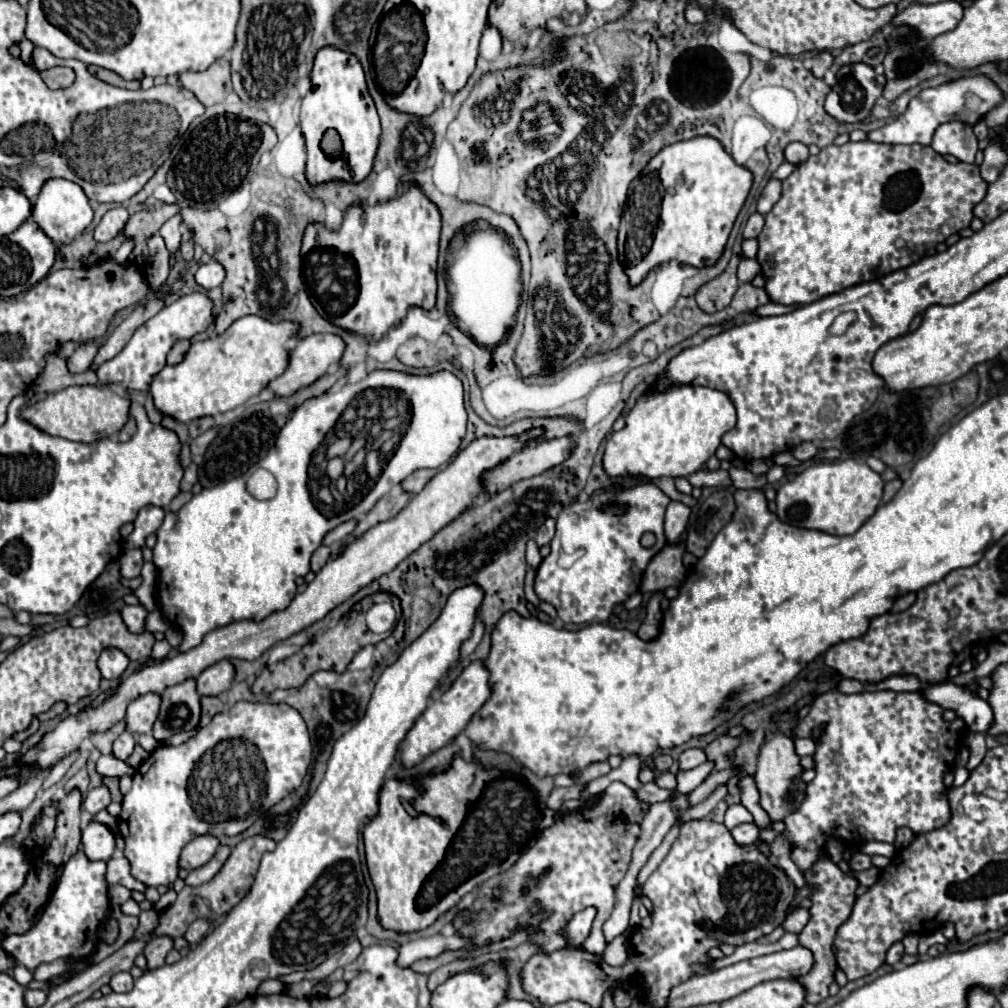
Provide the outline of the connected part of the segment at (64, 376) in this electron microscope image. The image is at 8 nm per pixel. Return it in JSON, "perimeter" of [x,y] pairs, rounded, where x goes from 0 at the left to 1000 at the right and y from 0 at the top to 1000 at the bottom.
{"perimeter":[[[55,349],[45,351],[45,363],[39,373],[33,377],[35,389],[57,389],[57,385],[66,385],[72,381],[96,381],[96,373],[90,365],[80,371],[70,371],[64,363],[64,357],[59,355]]]}

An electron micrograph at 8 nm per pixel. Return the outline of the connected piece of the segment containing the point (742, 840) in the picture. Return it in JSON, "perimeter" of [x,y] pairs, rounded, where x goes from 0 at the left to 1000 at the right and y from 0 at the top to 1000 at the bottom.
{"perimeter":[[[733,817],[725,823],[725,829],[731,839],[747,839],[751,837],[751,825],[753,821],[749,817]]]}

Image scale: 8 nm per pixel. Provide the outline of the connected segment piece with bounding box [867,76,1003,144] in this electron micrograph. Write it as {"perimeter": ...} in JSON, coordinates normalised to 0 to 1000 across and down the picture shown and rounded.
{"perimeter":[[[965,75],[965,77],[953,77],[947,81],[934,83],[930,87],[920,87],[912,91],[900,105],[898,113],[894,113],[890,119],[860,131],[860,139],[864,141],[876,141],[876,143],[924,143],[926,131],[930,125],[941,121],[941,119],[953,119],[959,123],[971,121],[983,107],[987,107],[995,99],[993,89],[977,75]]]}

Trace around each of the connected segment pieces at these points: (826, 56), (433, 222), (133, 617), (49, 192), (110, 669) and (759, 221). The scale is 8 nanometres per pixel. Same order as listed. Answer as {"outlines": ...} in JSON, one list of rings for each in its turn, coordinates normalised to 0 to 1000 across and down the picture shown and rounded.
{"outlines":[[[[811,52],[811,54],[807,56],[807,67],[805,67],[805,71],[807,71],[811,77],[816,77],[818,69],[820,69],[824,63],[826,63],[826,56],[824,56],[822,52]]],[[[400,181],[398,187],[398,192],[390,198],[374,200],[372,204],[346,204],[336,228],[324,228],[324,224],[318,220],[307,220],[301,232],[301,282],[311,304],[332,323],[360,333],[370,333],[372,337],[380,335],[382,329],[402,313],[406,304],[416,302],[422,308],[432,304],[432,266],[438,212],[436,206],[420,192],[414,181]]],[[[124,601],[120,605],[120,611],[122,611],[122,615],[130,627],[142,627],[142,617],[146,611],[142,601]]],[[[49,177],[43,181],[41,190],[31,206],[31,216],[41,224],[41,228],[55,242],[68,242],[76,232],[80,232],[92,220],[92,208],[82,187],[64,177]]],[[[102,643],[96,659],[98,659],[98,665],[100,665],[102,673],[118,675],[120,669],[124,667],[126,659],[128,659],[128,653],[116,643]]],[[[751,210],[745,212],[743,218],[741,218],[741,222],[739,222],[737,236],[751,236],[753,230],[755,230],[755,226],[757,226],[757,222],[759,222],[759,218],[757,218],[755,212],[751,212]]]]}

